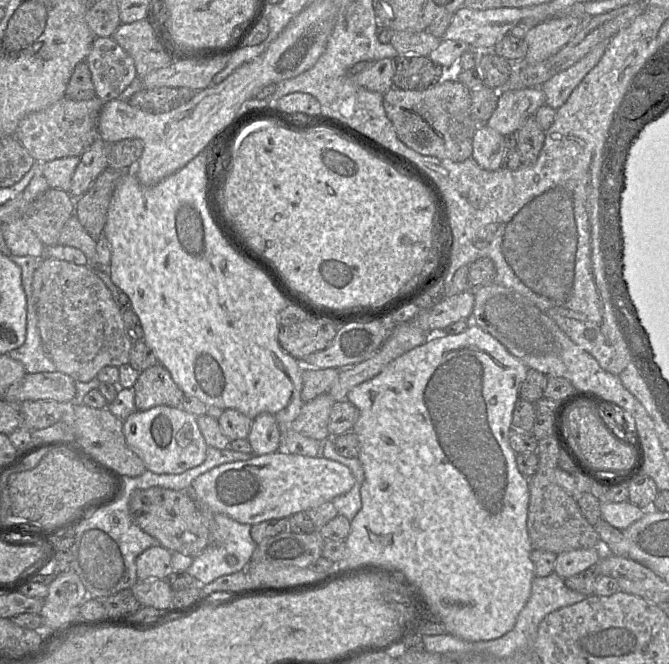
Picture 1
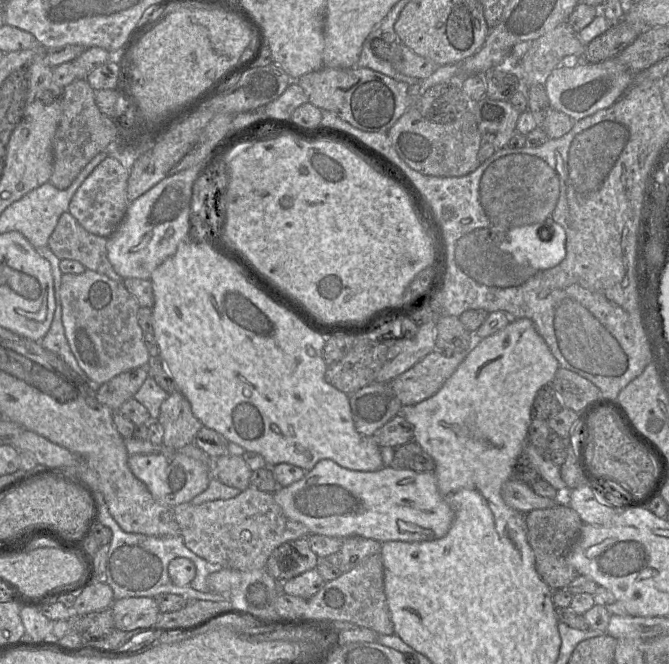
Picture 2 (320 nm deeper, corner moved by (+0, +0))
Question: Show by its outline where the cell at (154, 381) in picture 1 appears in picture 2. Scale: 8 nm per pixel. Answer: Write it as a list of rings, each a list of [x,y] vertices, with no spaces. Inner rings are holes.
[[[180,391],[169,394],[160,406],[158,417],[163,427],[163,444],[183,447],[193,443],[202,423],[194,416],[189,401]]]

